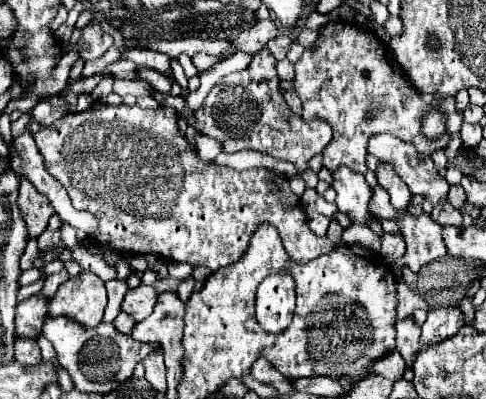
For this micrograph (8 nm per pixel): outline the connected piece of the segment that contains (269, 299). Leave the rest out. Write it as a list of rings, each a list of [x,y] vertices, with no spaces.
[[[288,271],[282,273],[282,289],[272,289],[262,297],[256,297],[256,317],[260,327],[268,333],[284,331],[294,315],[296,307],[296,293],[294,293],[294,279]]]

